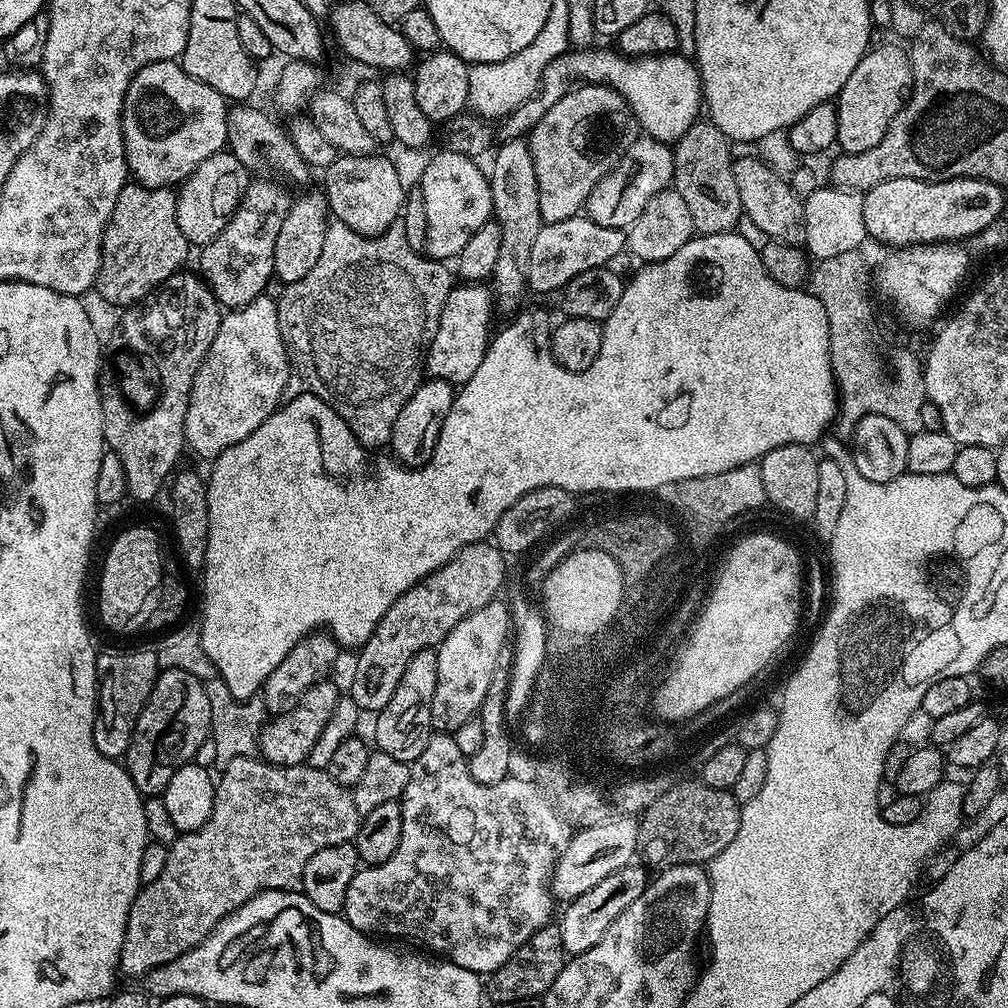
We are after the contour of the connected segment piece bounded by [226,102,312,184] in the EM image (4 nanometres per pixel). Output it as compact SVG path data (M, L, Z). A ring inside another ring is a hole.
M240 102L229 107L227 114L227 149L244 168L254 174L263 174L304 184L312 175L310 167L296 150L289 133L282 129L262 110ZM280 175L282 177L280 177Z

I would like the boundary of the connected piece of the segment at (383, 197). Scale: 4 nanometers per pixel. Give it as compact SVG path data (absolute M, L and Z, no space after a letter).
M337 155L323 173L322 191L328 197L328 211L350 230L363 236L378 236L401 219L406 191L398 182L398 173L389 157Z

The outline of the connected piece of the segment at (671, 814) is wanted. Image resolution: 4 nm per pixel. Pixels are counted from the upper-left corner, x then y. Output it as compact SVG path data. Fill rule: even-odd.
M699 778L673 783L639 817L638 852L652 870L673 868L679 864L707 865L738 834L741 803L727 788L715 788Z

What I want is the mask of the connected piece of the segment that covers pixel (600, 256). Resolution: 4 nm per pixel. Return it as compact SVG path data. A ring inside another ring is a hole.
M577 214L570 218L562 218L562 222L543 223L538 230L538 239L534 241L528 263L528 288L536 292L559 293L570 282L570 278L578 278L582 270L594 270L611 265L612 259L626 248L626 236L619 228L598 226L587 214Z

